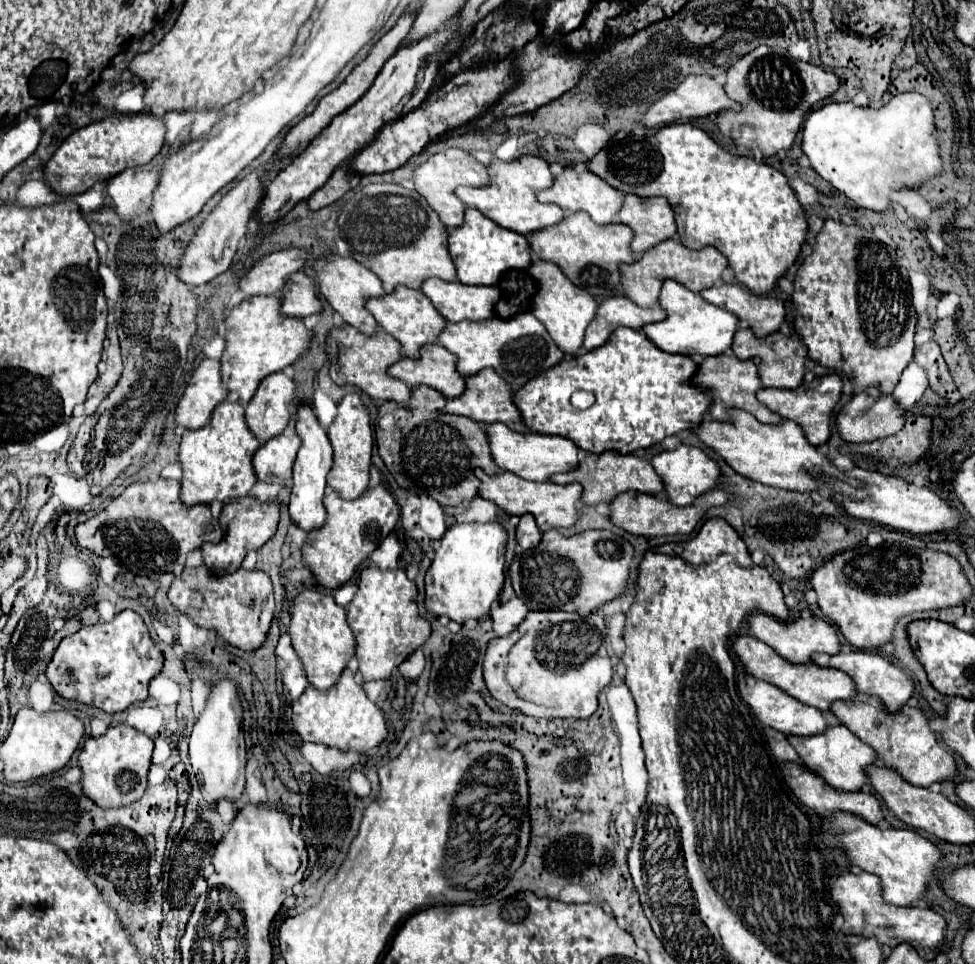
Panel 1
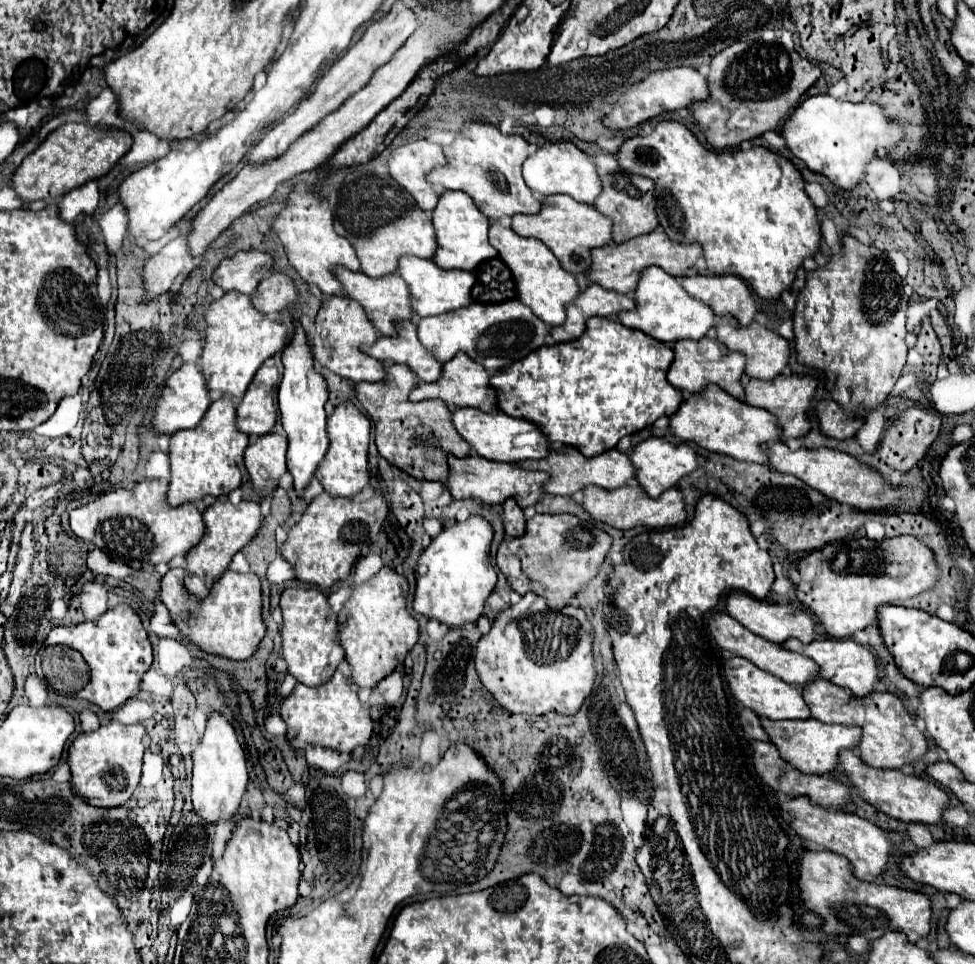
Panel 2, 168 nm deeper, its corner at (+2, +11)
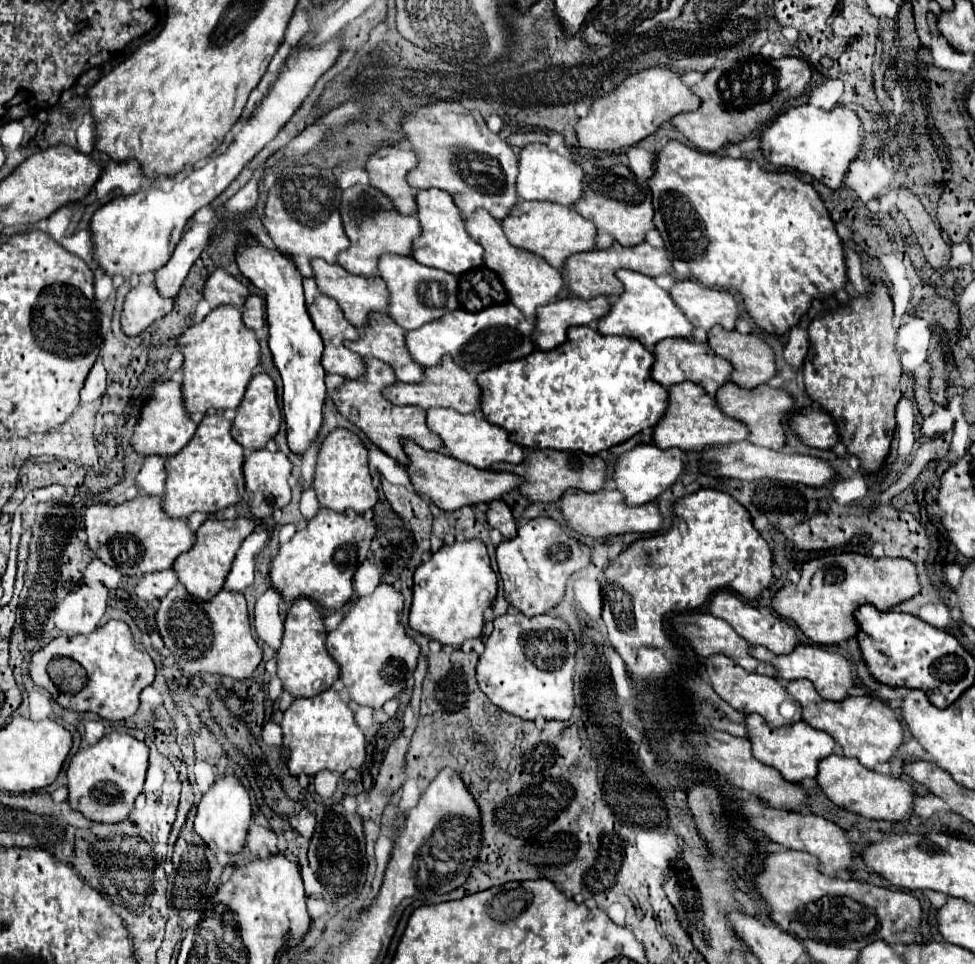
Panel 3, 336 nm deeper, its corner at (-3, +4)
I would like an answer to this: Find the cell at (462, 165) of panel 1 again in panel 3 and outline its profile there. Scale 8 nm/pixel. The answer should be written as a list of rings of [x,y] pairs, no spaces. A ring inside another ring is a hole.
[[[381,148],[369,156],[365,170],[369,184],[383,192],[399,214],[415,214],[415,192],[407,186],[407,170],[415,166],[415,156],[405,148]]]

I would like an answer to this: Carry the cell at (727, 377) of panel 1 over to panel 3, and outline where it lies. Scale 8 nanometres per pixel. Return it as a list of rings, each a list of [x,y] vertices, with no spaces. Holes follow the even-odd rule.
[[[667,338],[659,344],[655,344],[653,356],[655,356],[655,362],[651,368],[651,378],[665,388],[671,388],[673,384],[679,384],[683,380],[691,380],[691,382],[703,386],[705,392],[711,394],[711,398],[713,398],[717,388],[723,386],[731,374],[731,364],[727,364],[725,358],[717,356],[709,348],[707,342],[699,342],[693,338]]]

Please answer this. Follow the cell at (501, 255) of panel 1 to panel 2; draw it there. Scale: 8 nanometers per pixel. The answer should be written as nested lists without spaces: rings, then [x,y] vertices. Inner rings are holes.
[[[444,191],[440,195],[438,207],[434,209],[432,223],[438,237],[438,251],[434,255],[438,267],[474,271],[482,261],[498,257],[498,251],[488,241],[488,231],[492,225],[490,219],[476,207],[472,197],[464,191]]]

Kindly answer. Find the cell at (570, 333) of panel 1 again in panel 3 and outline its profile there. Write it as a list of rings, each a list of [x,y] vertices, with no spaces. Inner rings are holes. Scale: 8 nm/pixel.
[[[475,210],[471,216],[463,218],[467,234],[483,246],[483,262],[489,270],[497,272],[507,294],[509,294],[509,302],[515,304],[527,320],[533,320],[537,314],[539,306],[545,306],[553,300],[557,300],[561,288],[563,288],[563,280],[561,280],[561,272],[553,266],[549,266],[545,260],[537,258],[531,252],[525,252],[521,248],[515,248],[509,244],[509,240],[505,238],[505,232],[501,228],[501,222],[491,218],[491,214],[487,214],[485,210]]]

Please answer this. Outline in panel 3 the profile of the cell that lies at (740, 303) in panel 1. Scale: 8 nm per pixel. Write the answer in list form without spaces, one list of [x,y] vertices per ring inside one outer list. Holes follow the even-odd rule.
[[[679,280],[669,294],[695,328],[709,330],[719,324],[725,330],[733,330],[739,310],[731,292],[703,286],[697,280]]]

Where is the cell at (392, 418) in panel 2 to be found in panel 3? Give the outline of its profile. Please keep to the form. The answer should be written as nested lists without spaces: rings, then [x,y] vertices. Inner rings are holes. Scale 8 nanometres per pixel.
[[[363,358],[363,362],[365,362],[365,374],[355,378],[355,380],[345,378],[343,386],[339,386],[331,394],[339,414],[343,414],[357,428],[361,428],[375,446],[379,446],[385,454],[395,458],[399,464],[407,464],[407,456],[403,452],[401,438],[411,438],[425,450],[441,448],[439,436],[435,436],[435,434],[431,434],[431,430],[427,430],[425,412],[421,408],[415,408],[415,406],[395,406],[395,404],[391,404],[391,402],[387,402],[383,398],[381,390],[395,382],[393,370],[385,362],[379,362],[377,358]]]

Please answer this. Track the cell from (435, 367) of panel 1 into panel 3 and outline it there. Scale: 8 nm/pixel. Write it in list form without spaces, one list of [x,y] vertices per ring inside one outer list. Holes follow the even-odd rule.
[[[371,312],[367,326],[361,328],[359,340],[345,340],[343,344],[363,358],[379,358],[389,364],[399,382],[419,382],[423,378],[423,366],[413,362],[405,348],[405,332],[395,326],[385,312]]]

